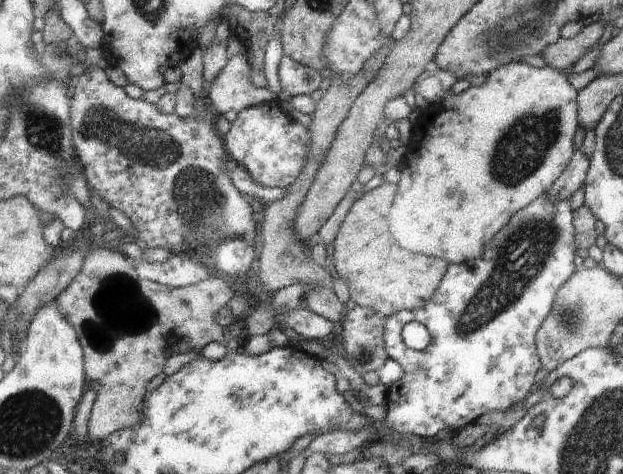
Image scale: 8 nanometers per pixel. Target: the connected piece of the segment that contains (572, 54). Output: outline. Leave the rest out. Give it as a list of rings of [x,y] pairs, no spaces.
[[[597,21],[585,26],[580,34],[572,39],[560,38],[546,46],[540,55],[545,62],[559,71],[568,73],[585,51],[602,39],[607,22]]]

